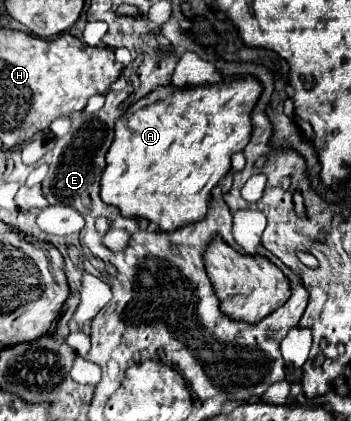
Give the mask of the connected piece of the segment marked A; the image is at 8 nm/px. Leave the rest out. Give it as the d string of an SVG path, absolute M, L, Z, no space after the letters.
M228 78L214 86L160 86L134 102L116 120L116 136L106 154L106 170L100 180L102 202L116 206L122 216L146 218L160 232L174 232L200 222L208 212L210 190L230 172L232 154L242 152L250 140L250 114L260 94L262 86L254 78Z

